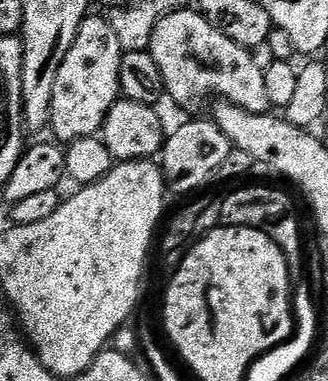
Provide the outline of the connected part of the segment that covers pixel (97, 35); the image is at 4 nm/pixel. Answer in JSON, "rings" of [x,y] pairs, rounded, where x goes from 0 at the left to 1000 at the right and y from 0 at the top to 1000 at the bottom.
{"rings":[[[268,42],[241,66],[223,126],[198,136],[186,178],[174,178],[174,213],[162,220],[152,349],[168,349],[183,375],[213,378],[250,362],[290,362],[314,339],[314,318],[338,276],[366,265],[363,192],[381,134],[323,45]]]}

